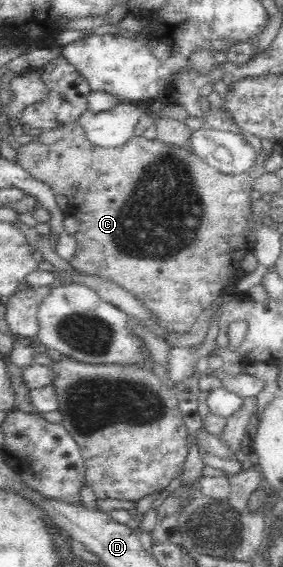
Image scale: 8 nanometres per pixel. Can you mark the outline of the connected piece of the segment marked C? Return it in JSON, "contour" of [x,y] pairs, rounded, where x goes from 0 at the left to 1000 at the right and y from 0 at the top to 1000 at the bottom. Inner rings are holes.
{"contour":[[[276,212],[244,213],[191,224],[191,228],[155,229],[127,245],[110,245],[106,252],[85,252],[57,259],[57,284],[113,310],[120,316],[159,323],[191,337],[194,342],[219,342],[240,349],[237,377],[254,379],[279,392],[279,404],[258,414],[265,422],[265,444],[244,457],[244,466],[269,480],[297,480],[336,487],[353,487],[375,494],[396,494],[452,515],[473,519],[488,529],[509,533],[509,538],[530,543],[551,557],[587,564],[594,578],[611,586],[661,586],[693,566],[696,559],[735,545],[770,524],[792,522],[820,513],[827,492],[855,474],[784,474],[784,457],[777,450],[792,446],[827,446],[834,439],[862,439],[862,414],[887,416],[887,397],[898,390],[898,379],[887,372],[894,351],[887,339],[894,335],[894,319],[908,309],[926,309],[933,300],[933,280],[940,277],[933,263],[919,263],[919,273],[905,275],[905,287],[894,291],[890,303],[855,303],[845,307],[784,305],[777,300],[735,291],[707,275],[661,266],[654,261],[601,257],[569,252],[555,243],[523,245],[502,240],[473,240],[466,249],[449,250],[428,263],[399,259],[350,259],[329,256],[311,245],[297,220]]]}

